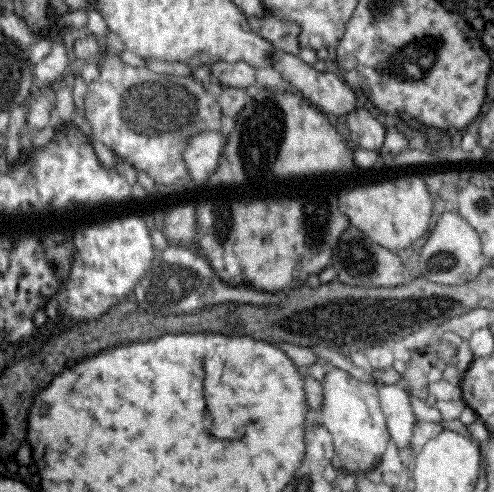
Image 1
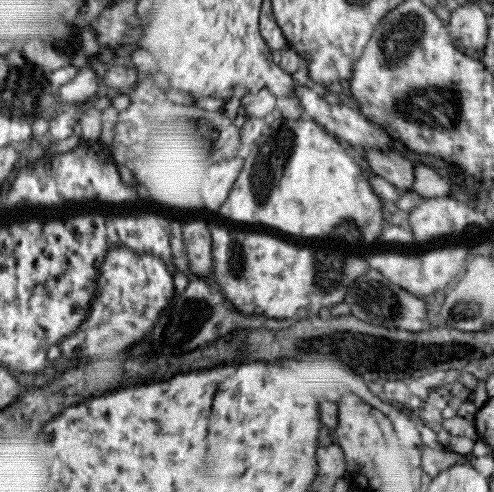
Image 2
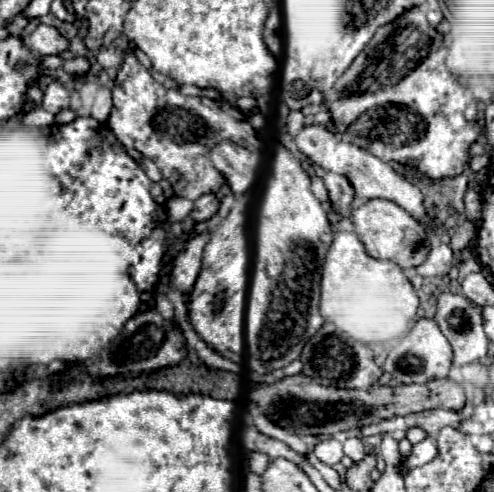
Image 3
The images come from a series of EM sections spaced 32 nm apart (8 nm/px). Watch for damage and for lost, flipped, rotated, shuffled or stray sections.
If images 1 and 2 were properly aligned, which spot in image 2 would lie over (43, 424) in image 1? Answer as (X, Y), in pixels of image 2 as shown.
(49, 452)

